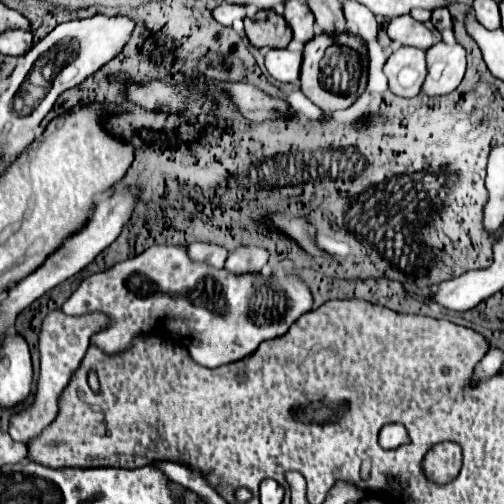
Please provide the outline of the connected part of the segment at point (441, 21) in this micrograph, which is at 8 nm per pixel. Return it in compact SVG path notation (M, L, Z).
M438 7L436 11L432 11L432 23L436 25L438 31L446 29L446 27L452 27L452 17L448 13L446 7Z

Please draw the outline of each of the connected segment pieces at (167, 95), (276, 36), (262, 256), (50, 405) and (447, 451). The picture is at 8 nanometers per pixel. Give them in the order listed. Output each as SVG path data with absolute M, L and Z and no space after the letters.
M146 81L128 85L128 99L146 109L180 111L184 107L184 97L170 85L162 81Z
M258 11L254 19L244 19L246 37L254 47L272 47L284 49L292 41L292 29L282 15L274 11Z
M238 247L226 259L226 271L232 275L246 275L246 273L260 273L264 263L268 261L268 251L258 247Z
M52 311L42 323L40 331L40 377L36 385L36 397L30 407L26 407L22 413L10 419L10 437L18 443L28 445L28 441L36 439L44 427L54 423L54 417L58 415L58 399L64 391L64 387L70 383L72 375L80 367L88 345L90 337L94 331L100 331L104 327L104 315L82 315L82 317L68 317L62 311Z
M452 441L436 443L422 461L424 475L438 485L446 485L452 479L456 479L460 467L462 467L462 449L458 443Z

